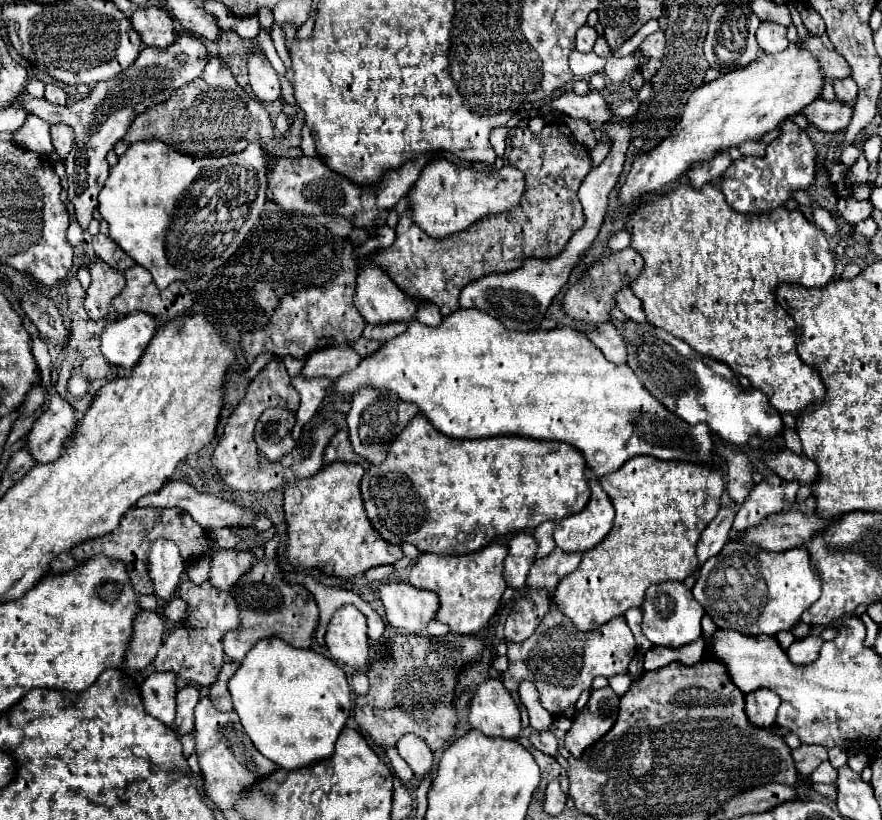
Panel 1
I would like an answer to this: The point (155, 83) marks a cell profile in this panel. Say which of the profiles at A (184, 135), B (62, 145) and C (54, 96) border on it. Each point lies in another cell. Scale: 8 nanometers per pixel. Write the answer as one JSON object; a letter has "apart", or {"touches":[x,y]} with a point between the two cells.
{"A":{"touches":[169,97]},"B":{"touches":[72,131]},"C":{"touches":[55,103]}}

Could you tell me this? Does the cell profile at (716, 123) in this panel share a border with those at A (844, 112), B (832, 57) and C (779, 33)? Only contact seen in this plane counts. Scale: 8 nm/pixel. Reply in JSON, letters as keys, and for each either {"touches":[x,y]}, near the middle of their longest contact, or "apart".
{"A":{"touches":[809,103]},"B":{"touches":[815,59]},"C":{"touches":[776,52]}}

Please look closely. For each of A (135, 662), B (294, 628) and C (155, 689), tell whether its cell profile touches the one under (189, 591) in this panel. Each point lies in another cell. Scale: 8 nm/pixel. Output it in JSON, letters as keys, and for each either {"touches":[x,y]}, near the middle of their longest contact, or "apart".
{"A":{"touches":[158,648]},"B":{"touches":[234,628]},"C":{"touches":[165,671]}}

